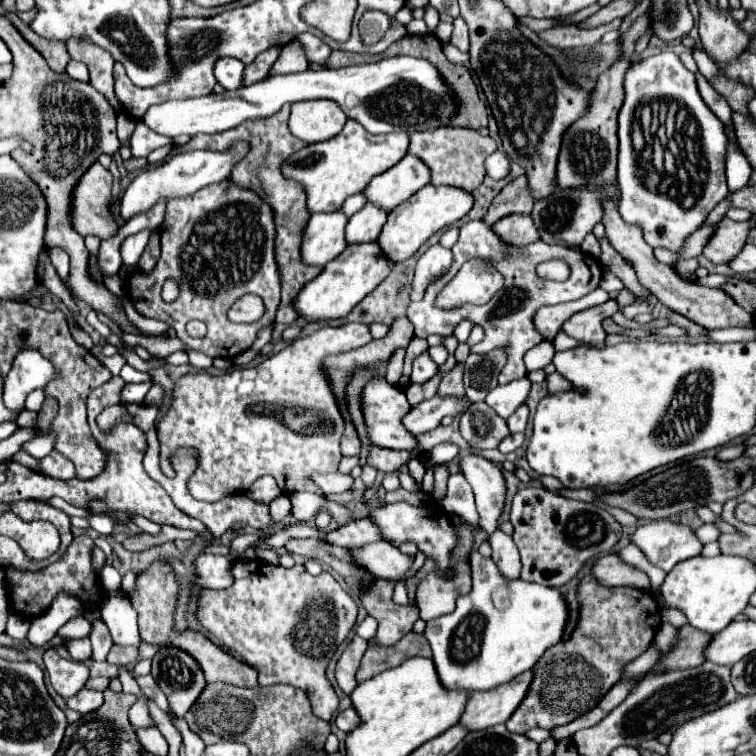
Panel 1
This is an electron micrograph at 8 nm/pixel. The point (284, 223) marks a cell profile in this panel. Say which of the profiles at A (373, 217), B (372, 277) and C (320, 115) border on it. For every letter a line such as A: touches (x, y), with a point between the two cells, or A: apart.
A: apart
B: touches (299, 292)
C: touches (289, 128)

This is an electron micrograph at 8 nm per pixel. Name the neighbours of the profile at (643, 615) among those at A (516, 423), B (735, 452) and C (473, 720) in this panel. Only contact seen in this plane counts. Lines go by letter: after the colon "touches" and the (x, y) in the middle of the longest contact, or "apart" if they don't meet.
A: apart
B: apart
C: touches (523, 698)

